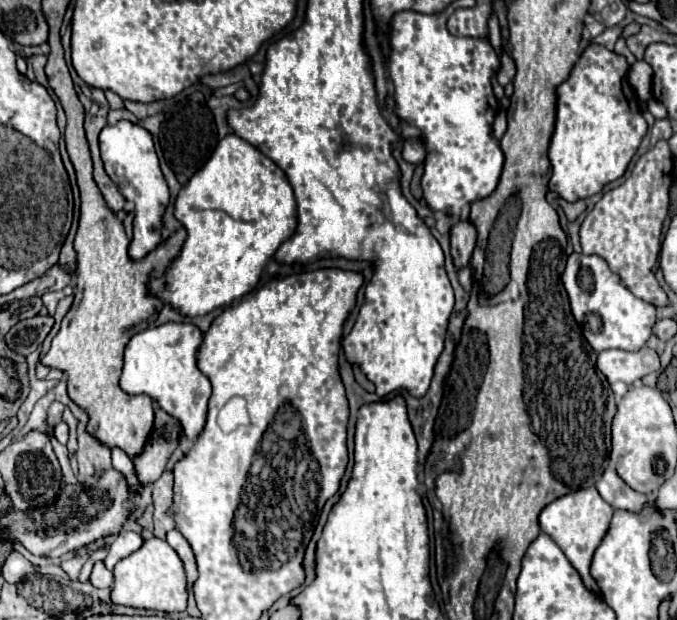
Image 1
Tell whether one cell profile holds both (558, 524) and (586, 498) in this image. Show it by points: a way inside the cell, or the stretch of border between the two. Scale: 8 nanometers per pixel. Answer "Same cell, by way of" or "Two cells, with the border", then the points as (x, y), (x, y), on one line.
Same cell, by way of (556, 510), (568, 510)

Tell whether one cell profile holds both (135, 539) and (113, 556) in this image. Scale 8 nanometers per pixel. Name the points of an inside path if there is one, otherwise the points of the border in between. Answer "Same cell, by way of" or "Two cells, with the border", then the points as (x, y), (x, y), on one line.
Same cell, by way of (123, 547)

